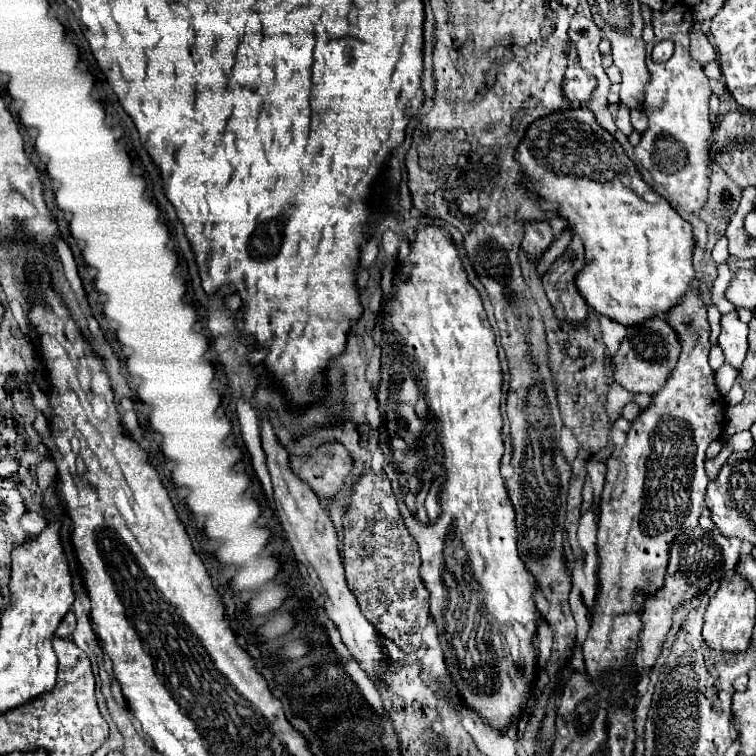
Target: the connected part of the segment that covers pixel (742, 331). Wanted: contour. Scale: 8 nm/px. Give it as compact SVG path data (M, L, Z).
M737 312L721 316L721 334L717 342L725 352L725 362L741 368L747 354L747 324L739 320Z

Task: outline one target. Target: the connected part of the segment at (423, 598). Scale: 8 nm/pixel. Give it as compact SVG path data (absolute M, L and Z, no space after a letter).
M369 470L359 478L353 490L355 492L349 500L349 512L345 514L345 544L343 544L343 562L349 588L355 594L361 612L375 626L377 632L395 640L395 644L403 652L407 654L415 652L421 646L421 632L427 626L427 612L429 612L429 592L419 578L421 560L417 542L405 528L405 522L397 508L395 494L391 490L391 482L387 478L377 476L373 470Z

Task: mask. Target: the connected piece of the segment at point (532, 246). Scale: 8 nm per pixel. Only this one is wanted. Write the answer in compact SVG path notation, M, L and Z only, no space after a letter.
M527 224L521 248L529 260L537 260L553 244L553 240L549 224Z

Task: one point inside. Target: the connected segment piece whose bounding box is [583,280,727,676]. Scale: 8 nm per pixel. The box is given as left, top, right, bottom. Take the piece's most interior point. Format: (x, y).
(659, 487)

